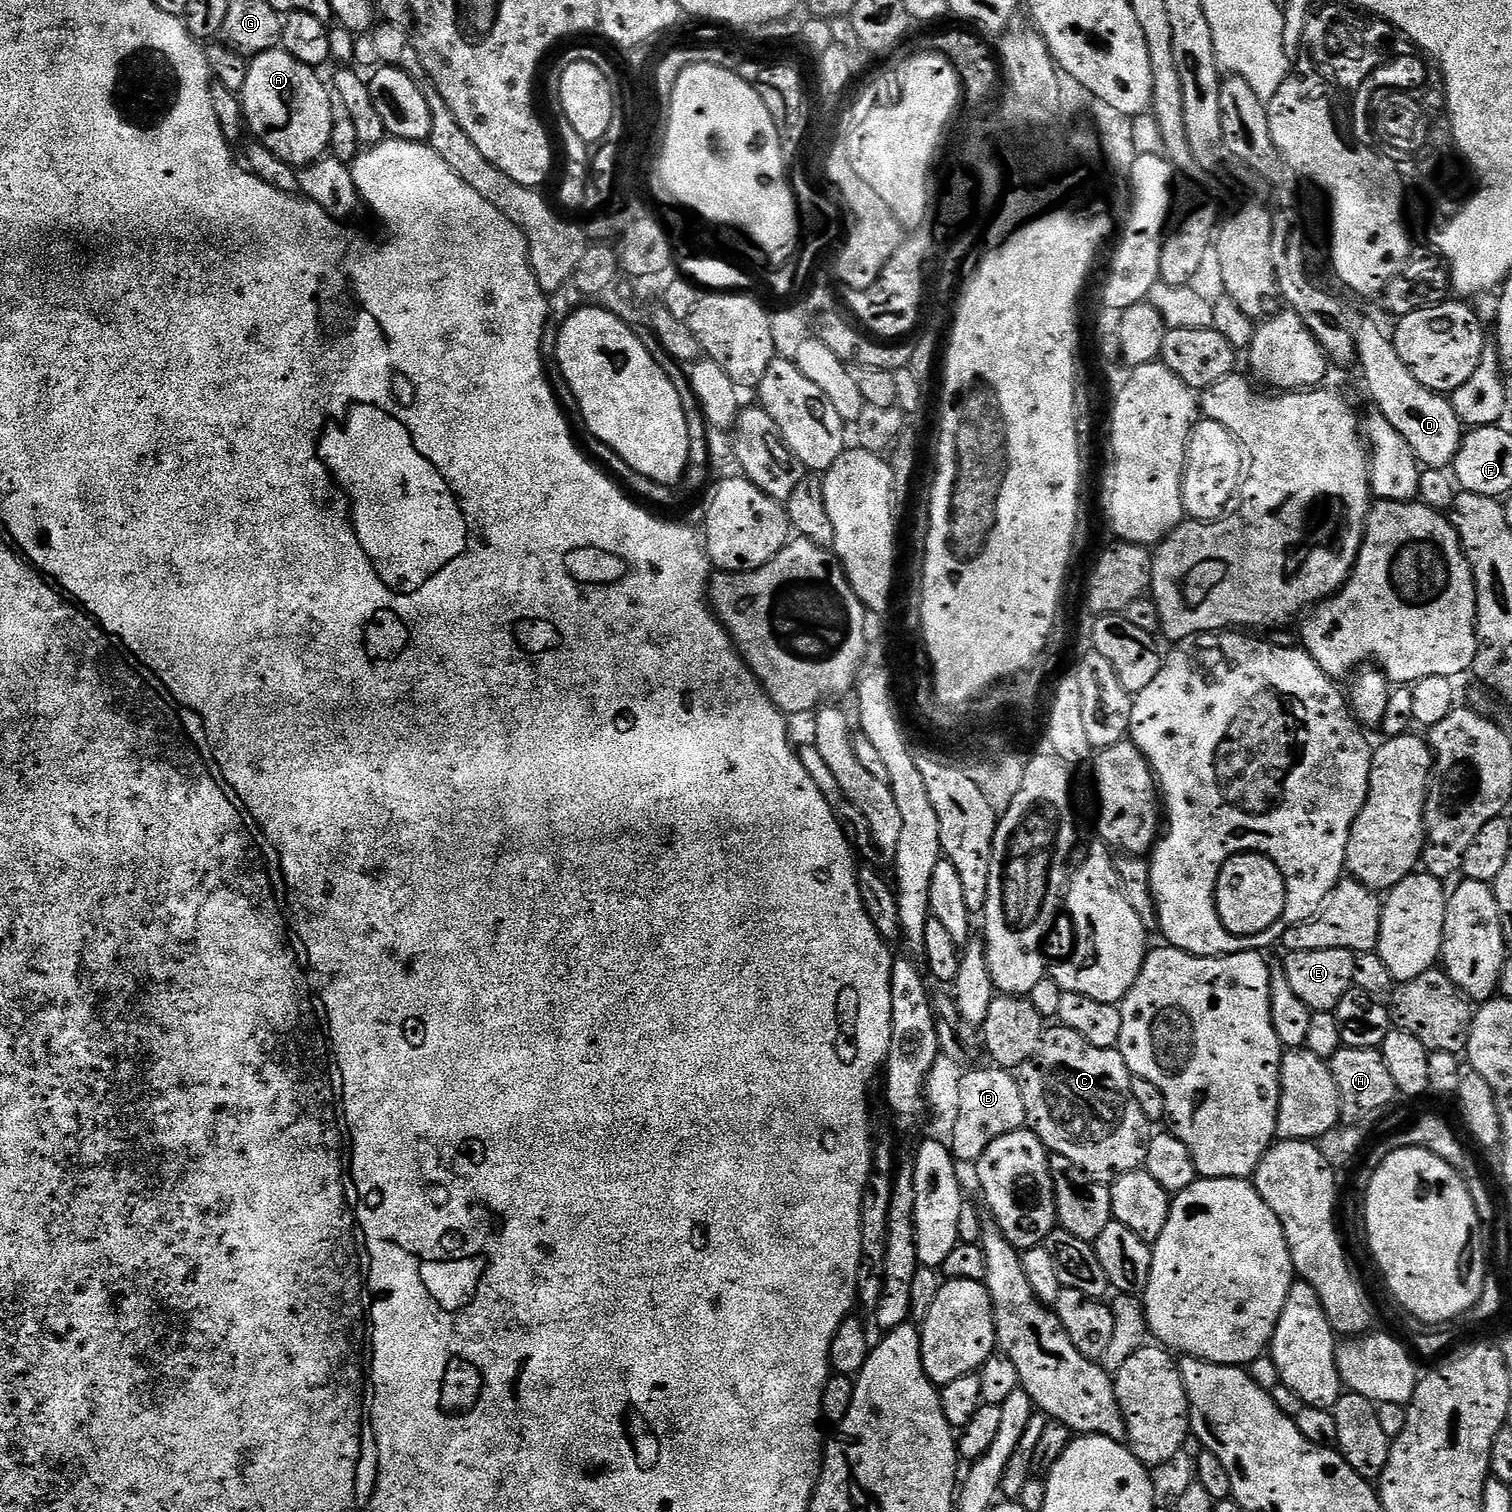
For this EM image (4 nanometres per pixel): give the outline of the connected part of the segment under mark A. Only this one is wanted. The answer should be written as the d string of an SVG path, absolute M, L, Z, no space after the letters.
M273 50L251 57L242 89L247 131L252 131L266 150L297 170L313 164L329 151L334 100L329 85L316 76L319 76L317 69L298 62L289 52Z

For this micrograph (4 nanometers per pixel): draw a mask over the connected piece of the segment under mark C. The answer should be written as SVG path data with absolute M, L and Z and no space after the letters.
M1063 1026L1055 1027L1045 1027L1038 1050L1034 1050L1032 1057L1026 1062L1022 1062L1015 1073L1015 1078L1022 1090L1022 1106L1026 1106L1027 1127L1035 1132L1036 1137L1044 1143L1044 1147L1048 1149L1049 1153L1061 1156L1062 1158L1070 1158L1070 1162L1074 1162L1074 1166L1082 1169L1087 1174L1089 1180L1110 1186L1122 1174L1130 1174L1131 1172L1143 1169L1148 1141L1154 1135L1153 1125L1146 1118L1146 1114L1142 1114L1142 1106L1138 1106L1138 1101L1134 1098L1134 1090L1130 1090L1130 1082L1133 1075L1128 1071L1119 1047L1099 1048L1098 1046L1090 1046L1090 1042L1086 1042L1086 1038L1082 1038L1082 1034L1074 1034L1074 1030Z

